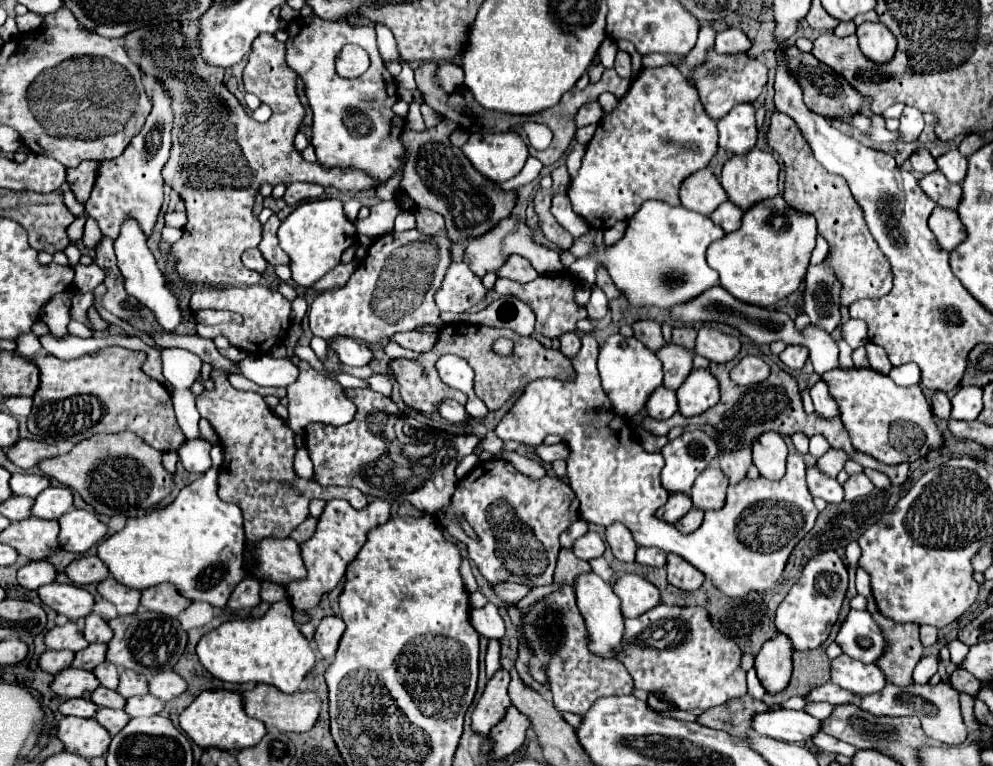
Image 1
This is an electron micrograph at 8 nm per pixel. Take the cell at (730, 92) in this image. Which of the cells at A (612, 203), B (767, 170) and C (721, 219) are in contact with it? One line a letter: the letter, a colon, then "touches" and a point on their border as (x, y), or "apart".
A: touches (700, 101)
B: apart
C: apart

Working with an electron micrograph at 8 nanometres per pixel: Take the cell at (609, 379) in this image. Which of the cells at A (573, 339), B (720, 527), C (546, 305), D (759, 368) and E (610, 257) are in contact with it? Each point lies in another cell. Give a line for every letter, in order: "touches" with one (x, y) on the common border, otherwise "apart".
A: apart
B: touches (604, 390)
C: apart
D: apart
E: apart

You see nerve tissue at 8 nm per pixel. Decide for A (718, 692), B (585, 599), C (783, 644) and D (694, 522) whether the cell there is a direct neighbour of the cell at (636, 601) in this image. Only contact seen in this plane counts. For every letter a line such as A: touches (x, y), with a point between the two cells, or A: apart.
A: touches (642, 613)
B: touches (620, 600)
C: apart
D: apart

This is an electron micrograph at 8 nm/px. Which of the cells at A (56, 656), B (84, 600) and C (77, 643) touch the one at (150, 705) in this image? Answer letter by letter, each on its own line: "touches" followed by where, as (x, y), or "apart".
A: apart
B: apart
C: apart

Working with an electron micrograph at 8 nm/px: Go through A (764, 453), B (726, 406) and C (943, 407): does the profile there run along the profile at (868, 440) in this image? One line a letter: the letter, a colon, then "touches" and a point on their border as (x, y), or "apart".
A: apart
B: touches (866, 453)
C: touches (932, 410)

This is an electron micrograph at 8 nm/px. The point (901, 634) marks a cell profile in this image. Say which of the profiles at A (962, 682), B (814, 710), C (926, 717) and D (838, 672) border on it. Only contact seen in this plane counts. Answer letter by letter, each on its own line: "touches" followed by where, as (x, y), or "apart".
A: apart
B: apart
C: touches (899, 685)
D: touches (882, 671)

